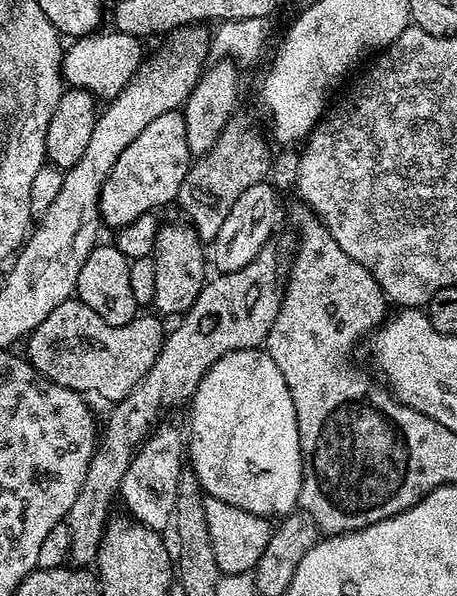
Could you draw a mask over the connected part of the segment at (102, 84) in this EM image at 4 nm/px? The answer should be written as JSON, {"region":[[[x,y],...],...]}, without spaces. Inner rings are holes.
{"region":[[[115,29],[109,31],[109,35],[93,33],[77,38],[73,42],[76,44],[65,50],[62,60],[62,78],[69,88],[80,87],[104,101],[111,101],[124,91],[124,86],[135,77],[145,58],[140,48],[143,47],[141,40],[132,35],[121,35]]]}

